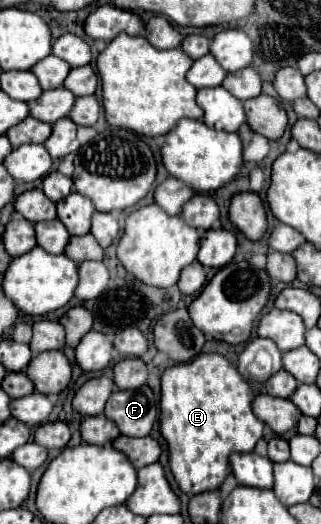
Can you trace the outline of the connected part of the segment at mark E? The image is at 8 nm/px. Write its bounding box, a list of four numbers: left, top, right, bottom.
[160,354,264,496]

